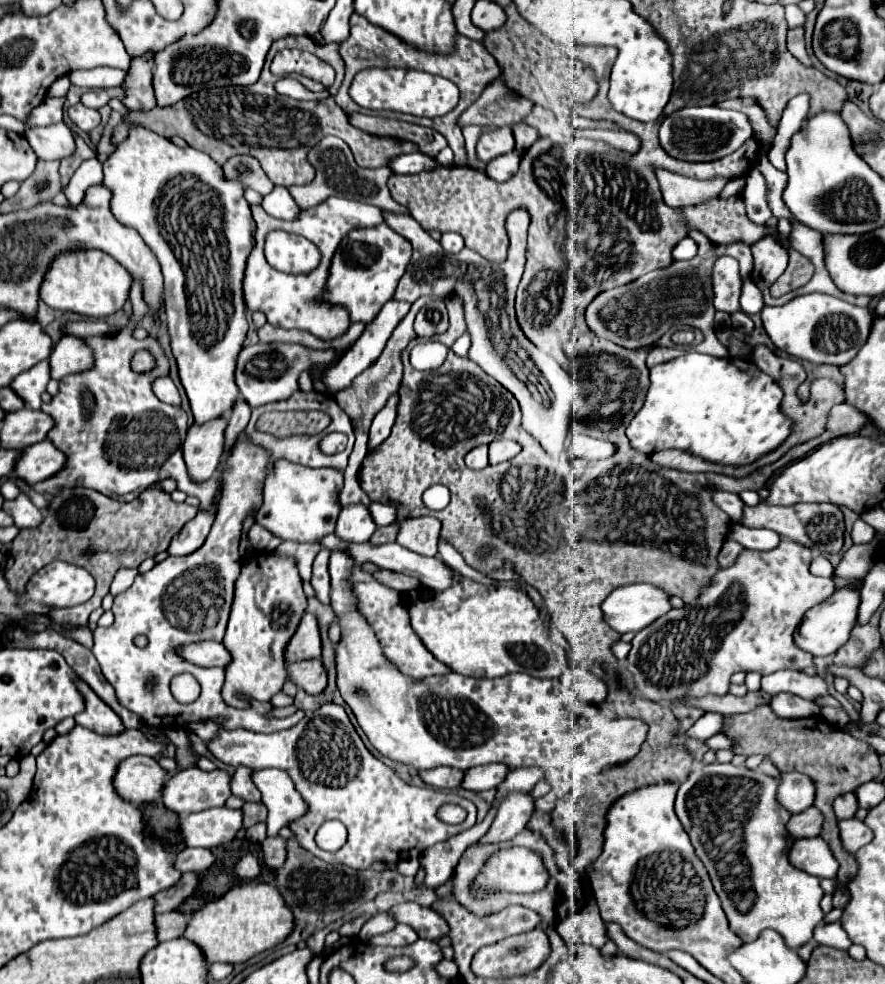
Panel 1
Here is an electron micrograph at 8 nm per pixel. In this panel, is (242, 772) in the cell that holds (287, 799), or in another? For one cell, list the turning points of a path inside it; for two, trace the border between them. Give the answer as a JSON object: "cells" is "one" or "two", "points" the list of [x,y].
{"cells":"two","points":[[252,768],[252,780],[253,783],[257,786],[257,789],[261,792],[262,804]]}

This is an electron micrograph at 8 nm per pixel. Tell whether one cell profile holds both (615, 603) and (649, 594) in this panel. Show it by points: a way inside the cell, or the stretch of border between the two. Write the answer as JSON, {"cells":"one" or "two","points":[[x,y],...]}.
{"cells":"one","points":[[630,595]]}

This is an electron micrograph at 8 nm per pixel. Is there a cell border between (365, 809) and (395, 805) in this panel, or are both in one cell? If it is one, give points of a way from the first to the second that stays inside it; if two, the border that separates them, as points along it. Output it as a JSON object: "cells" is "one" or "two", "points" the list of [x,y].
{"cells":"one","points":[[382,797]]}

